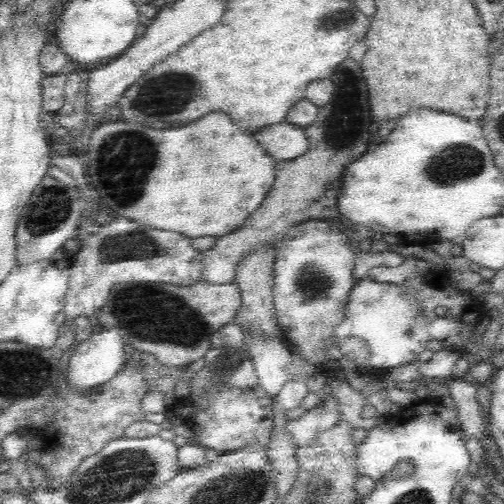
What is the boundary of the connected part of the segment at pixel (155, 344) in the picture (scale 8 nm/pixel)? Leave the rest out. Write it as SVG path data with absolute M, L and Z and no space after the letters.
M202 278L185 287L172 283L122 283L111 288L109 297L95 316L100 318L102 324L102 328L98 329L118 329L125 344L130 344L140 352L153 354L158 362L166 366L185 367L203 358L210 350L210 334L232 323L240 304L241 292L236 281L210 284Z

